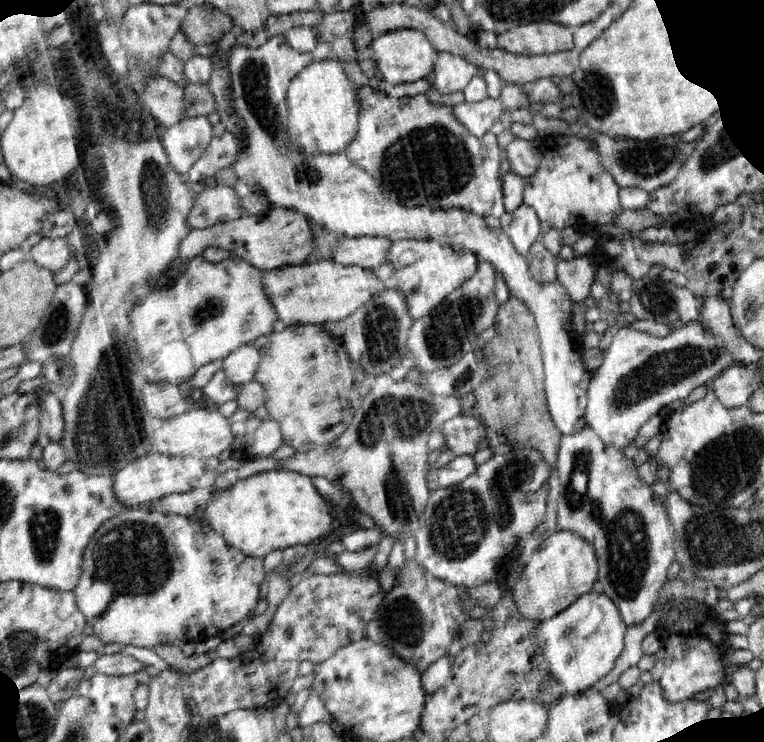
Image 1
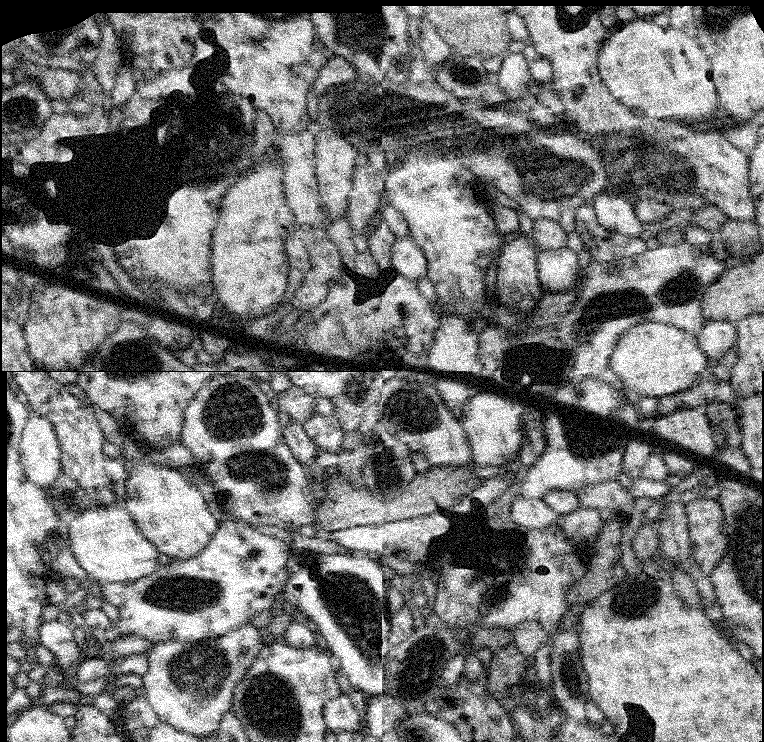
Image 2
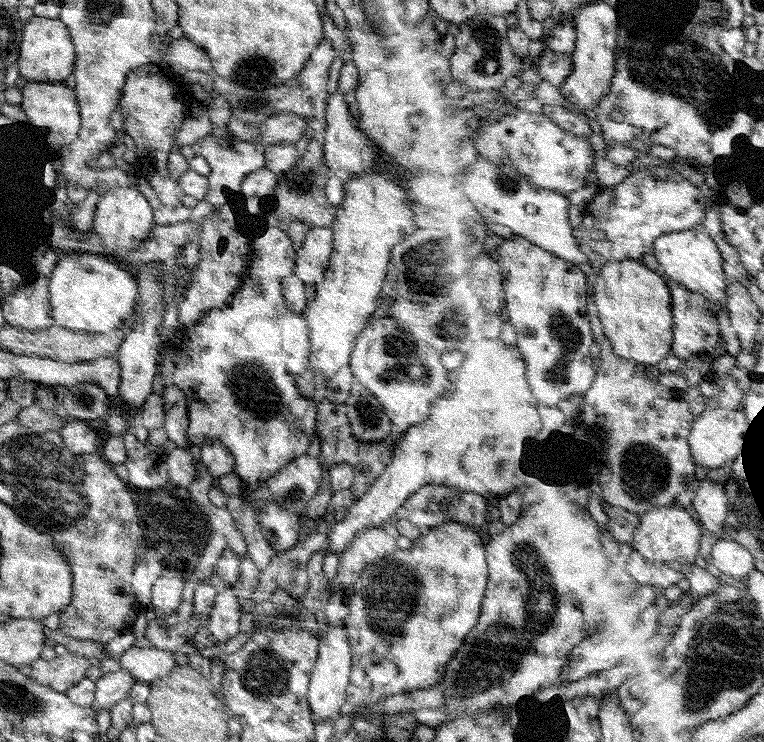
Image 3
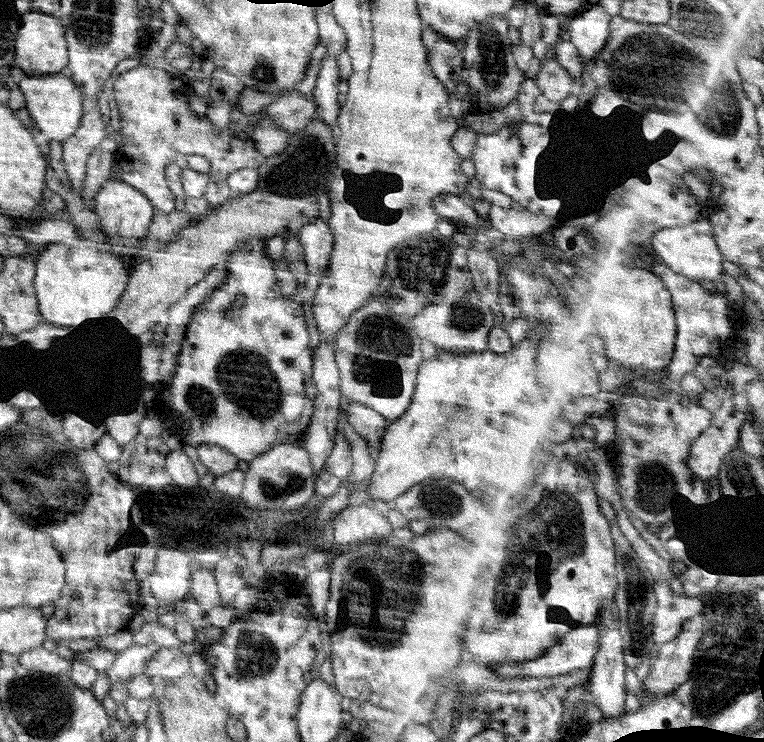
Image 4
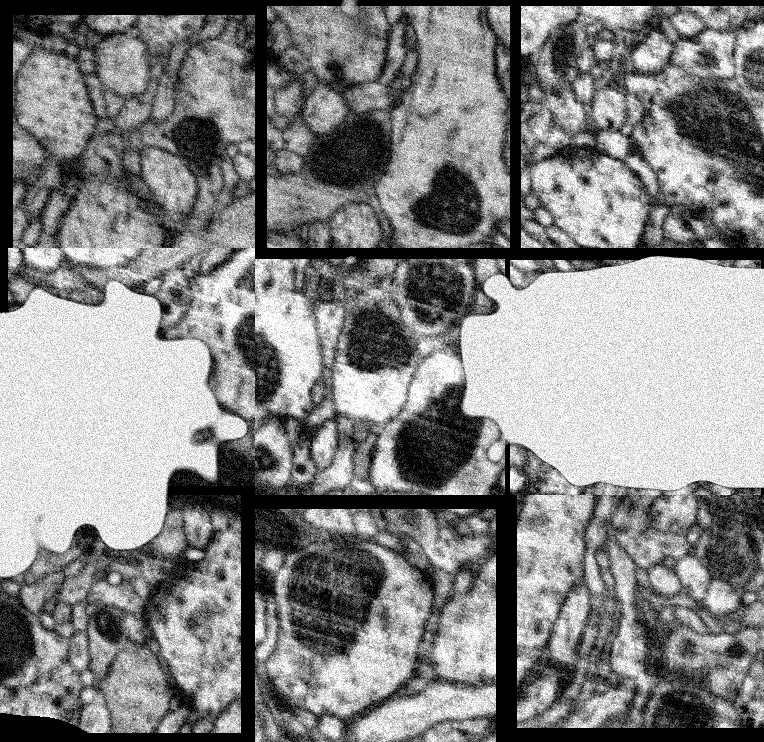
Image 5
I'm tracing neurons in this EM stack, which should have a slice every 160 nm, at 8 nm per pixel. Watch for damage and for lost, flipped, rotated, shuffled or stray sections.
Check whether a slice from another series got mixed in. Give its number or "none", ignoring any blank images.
none

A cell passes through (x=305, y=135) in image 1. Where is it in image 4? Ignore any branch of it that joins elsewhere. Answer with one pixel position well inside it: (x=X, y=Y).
(x=76, y=284)

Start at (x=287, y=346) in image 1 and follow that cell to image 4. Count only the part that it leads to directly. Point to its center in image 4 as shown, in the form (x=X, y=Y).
(x=363, y=468)

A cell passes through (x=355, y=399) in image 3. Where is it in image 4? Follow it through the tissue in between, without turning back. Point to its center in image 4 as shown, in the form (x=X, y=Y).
(x=372, y=426)

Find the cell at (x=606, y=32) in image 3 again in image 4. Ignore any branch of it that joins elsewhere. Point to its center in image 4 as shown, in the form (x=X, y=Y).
(x=590, y=32)

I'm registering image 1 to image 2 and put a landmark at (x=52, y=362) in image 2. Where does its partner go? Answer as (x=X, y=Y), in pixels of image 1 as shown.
(x=401, y=707)

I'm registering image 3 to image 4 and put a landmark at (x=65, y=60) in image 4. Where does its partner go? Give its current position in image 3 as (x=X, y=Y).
(x=71, y=62)

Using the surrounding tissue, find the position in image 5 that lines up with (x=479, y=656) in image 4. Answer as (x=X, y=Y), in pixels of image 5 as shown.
(x=417, y=687)

